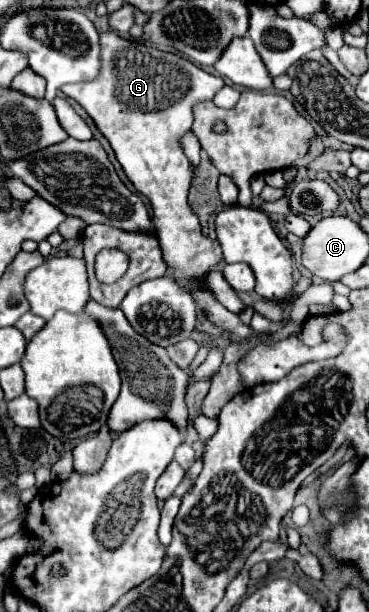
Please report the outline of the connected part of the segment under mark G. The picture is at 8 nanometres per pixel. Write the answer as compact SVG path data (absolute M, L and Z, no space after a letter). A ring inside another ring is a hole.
M103 31L99 35L99 45L99 75L93 81L69 83L61 87L61 91L87 111L97 129L113 147L117 161L133 187L149 199L157 239L163 249L163 259L173 271L173 279L193 291L193 297L203 307L207 317L219 329L227 329L231 341L241 341L253 335L253 331L241 323L237 313L221 307L221 303L217 303L217 299L213 299L213 295L209 295L209 291L201 285L205 271L213 269L221 261L221 245L201 233L199 219L187 203L187 191L195 173L183 153L181 137L193 125L193 103L211 101L225 87L223 77L211 75L173 53L121 39L113 31Z

